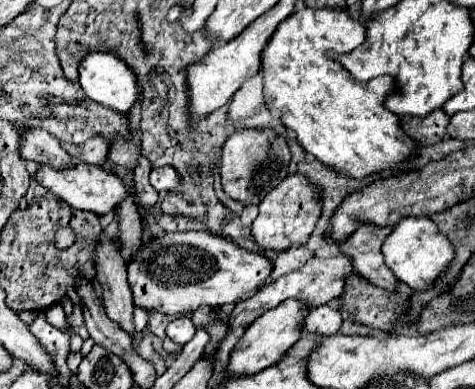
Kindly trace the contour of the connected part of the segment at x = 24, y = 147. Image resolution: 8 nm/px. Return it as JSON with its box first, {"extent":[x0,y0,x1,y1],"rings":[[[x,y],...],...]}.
{"extent":[20,128,74,168],"rings":[[[26,128],[20,132],[20,152],[26,160],[46,162],[54,168],[66,168],[74,162],[74,158],[50,132],[36,128]]]}

